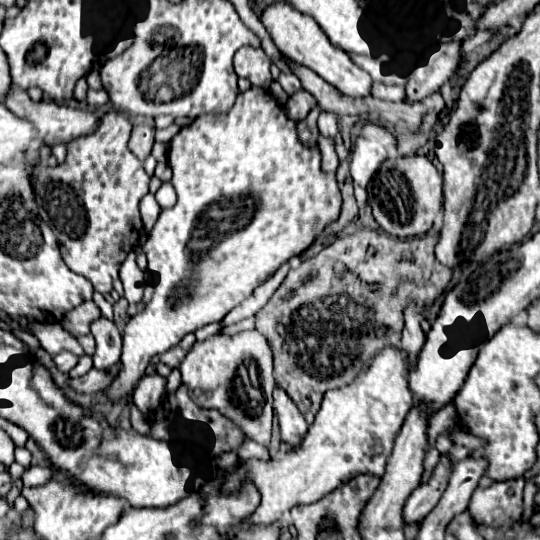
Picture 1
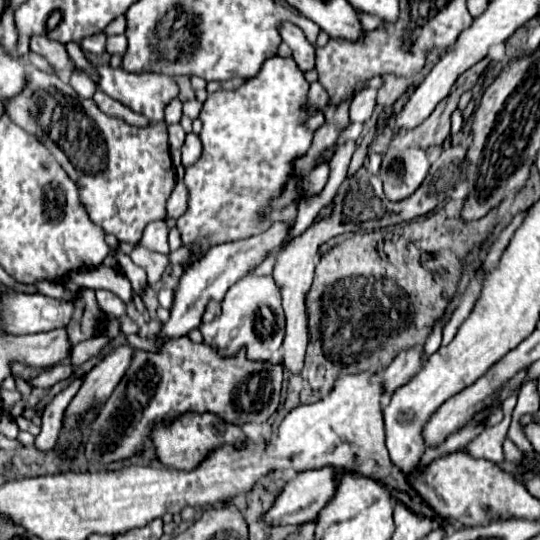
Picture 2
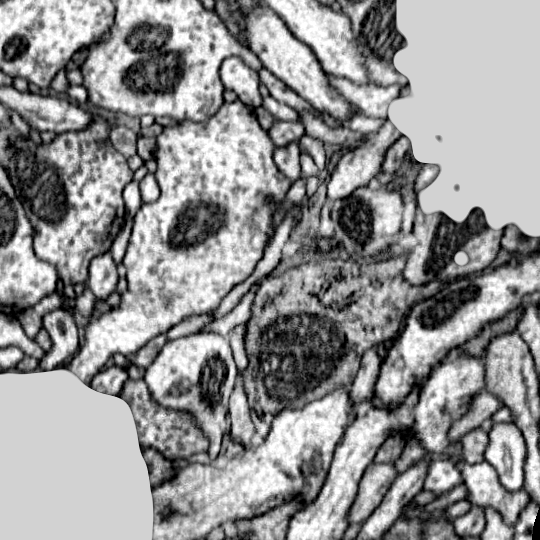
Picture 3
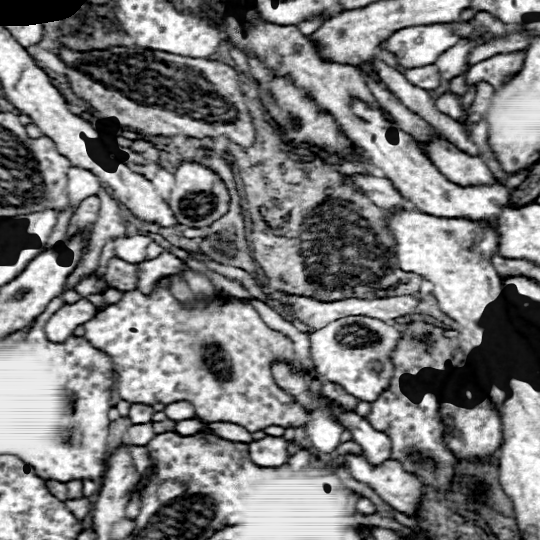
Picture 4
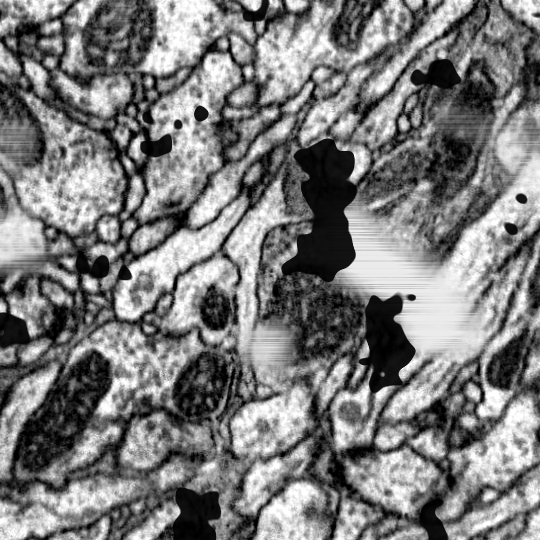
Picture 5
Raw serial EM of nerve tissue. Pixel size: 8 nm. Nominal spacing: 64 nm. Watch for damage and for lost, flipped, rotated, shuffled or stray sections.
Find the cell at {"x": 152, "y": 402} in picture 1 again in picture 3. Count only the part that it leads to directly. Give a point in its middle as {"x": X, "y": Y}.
{"x": 106, "y": 386}

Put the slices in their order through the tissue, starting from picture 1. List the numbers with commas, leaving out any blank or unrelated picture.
1, 3, 4, 2, 5

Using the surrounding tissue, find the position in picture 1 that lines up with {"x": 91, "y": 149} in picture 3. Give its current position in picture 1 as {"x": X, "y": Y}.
{"x": 107, "y": 159}

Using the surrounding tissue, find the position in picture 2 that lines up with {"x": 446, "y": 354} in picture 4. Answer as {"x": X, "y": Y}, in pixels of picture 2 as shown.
{"x": 242, "y": 415}

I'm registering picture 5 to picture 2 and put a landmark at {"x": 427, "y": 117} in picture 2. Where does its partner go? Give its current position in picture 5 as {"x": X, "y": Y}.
{"x": 372, "y": 111}

